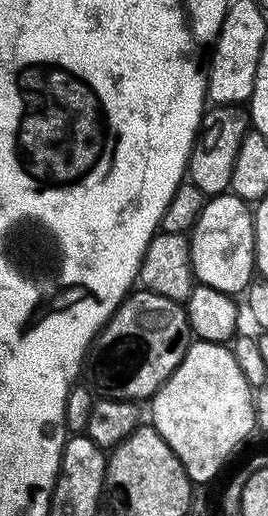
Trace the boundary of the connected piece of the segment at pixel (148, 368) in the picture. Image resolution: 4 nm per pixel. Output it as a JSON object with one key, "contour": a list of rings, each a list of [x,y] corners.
{"contour":[[[134,291],[118,306],[104,328],[99,329],[97,337],[92,342],[92,352],[84,365],[84,377],[102,392],[99,394],[107,398],[142,403],[145,397],[146,400],[153,398],[154,394],[166,384],[184,359],[191,344],[192,334],[188,315],[179,302],[164,299],[164,295]]]}

